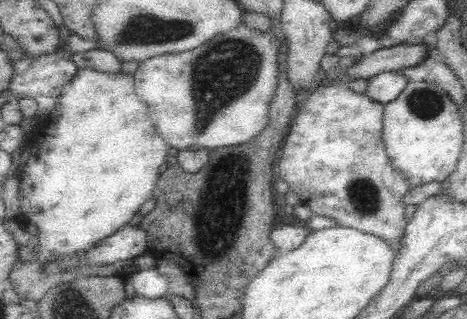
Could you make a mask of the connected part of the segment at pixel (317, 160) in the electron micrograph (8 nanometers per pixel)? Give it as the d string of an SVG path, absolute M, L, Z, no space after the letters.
M347 84L316 86L293 116L279 157L279 178L299 196L313 215L333 219L337 225L356 228L381 238L395 253L405 232L405 205L401 198L411 190L401 173L393 171L381 138L384 105L355 93Z

